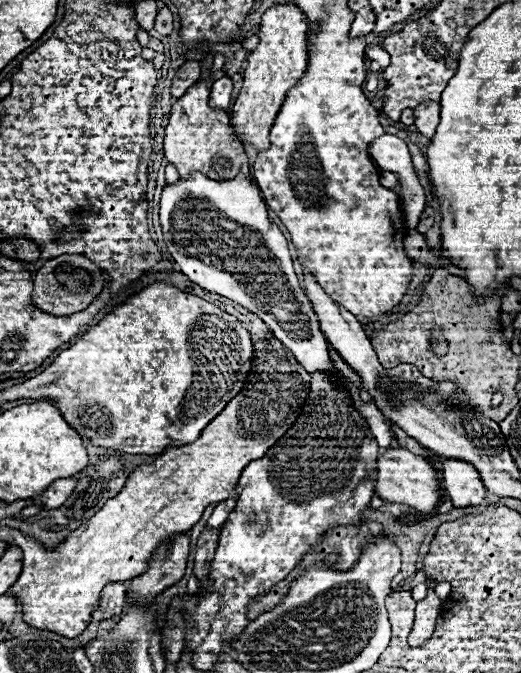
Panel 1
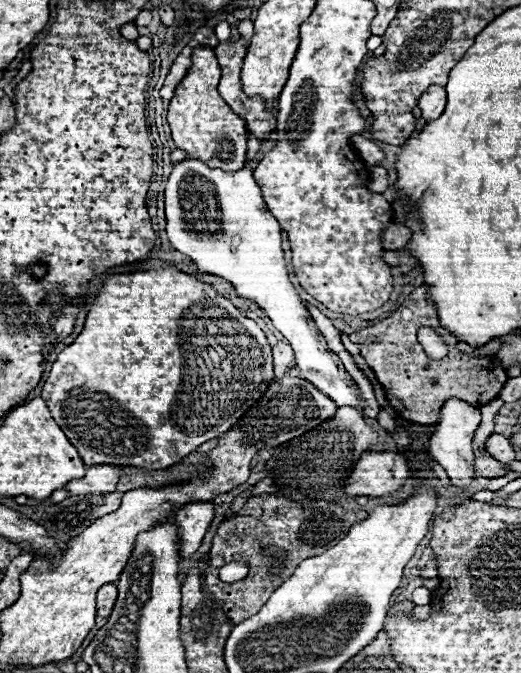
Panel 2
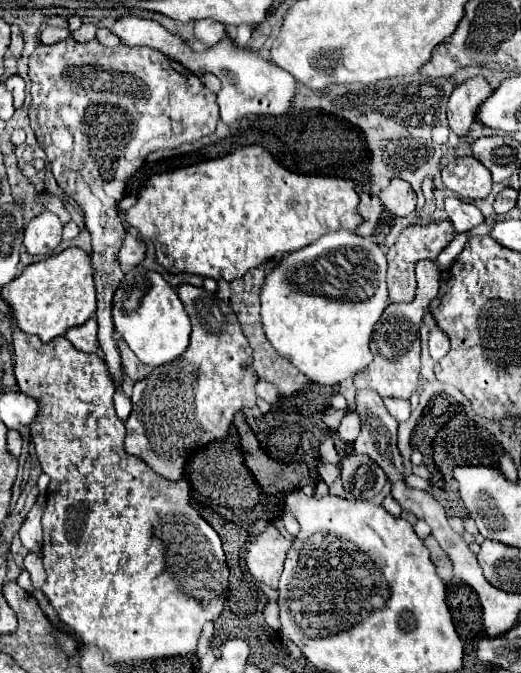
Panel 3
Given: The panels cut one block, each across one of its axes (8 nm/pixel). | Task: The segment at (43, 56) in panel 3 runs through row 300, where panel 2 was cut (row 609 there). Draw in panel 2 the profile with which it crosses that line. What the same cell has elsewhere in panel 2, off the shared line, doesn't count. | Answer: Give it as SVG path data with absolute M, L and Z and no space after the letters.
M106 584L98 590L98 596L96 596L96 606L98 606L98 614L108 618L110 612L112 612L112 606L116 602L116 584Z

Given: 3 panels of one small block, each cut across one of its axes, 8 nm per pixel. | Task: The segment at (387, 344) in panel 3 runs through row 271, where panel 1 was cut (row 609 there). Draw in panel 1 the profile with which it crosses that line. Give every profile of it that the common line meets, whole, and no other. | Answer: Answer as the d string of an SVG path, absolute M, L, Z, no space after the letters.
M434 580L428 582L428 596L418 602L415 609L415 621L408 636L408 643L412 647L418 647L430 640L436 620L440 616L440 598L434 594Z

